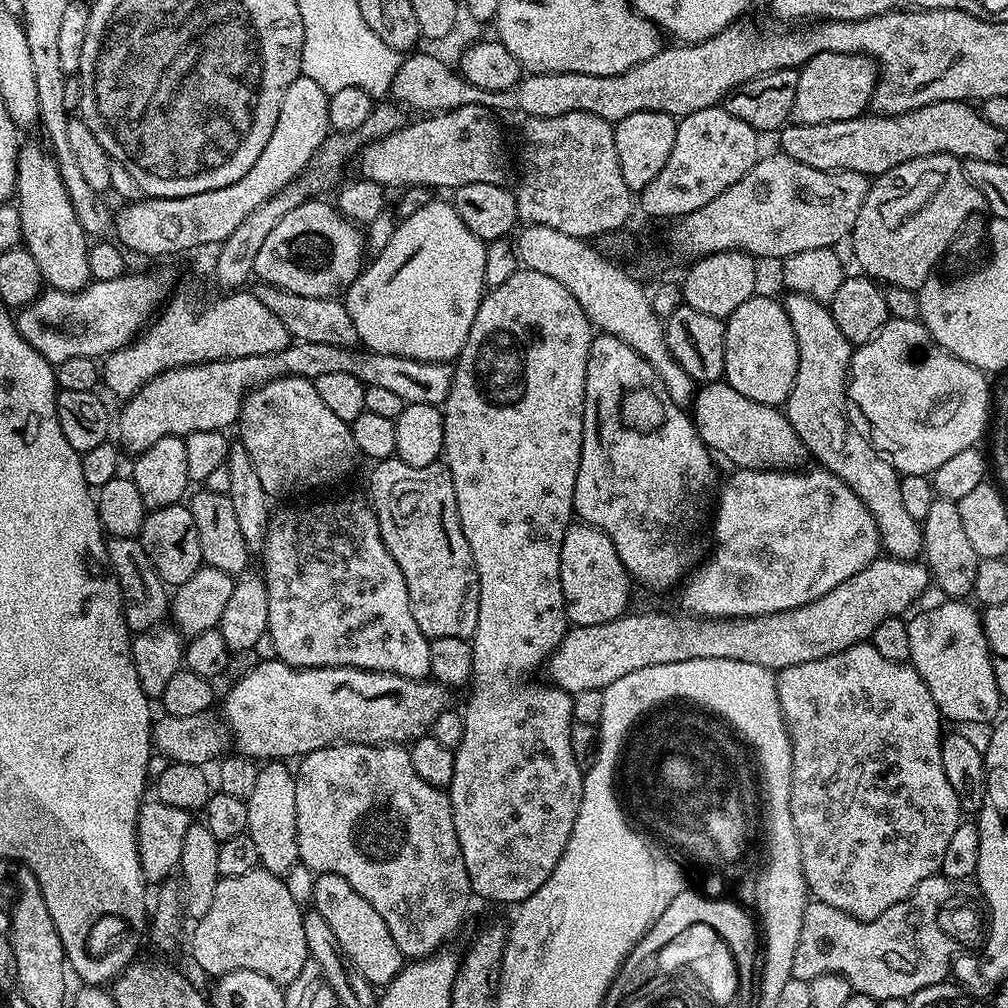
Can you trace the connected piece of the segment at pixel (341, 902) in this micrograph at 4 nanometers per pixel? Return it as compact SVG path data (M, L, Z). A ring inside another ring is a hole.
M321 872L313 880L316 880L312 884L312 900L316 903L313 904L314 911L322 914L330 930L334 930L334 938L347 963L355 971L357 968L370 983L386 986L404 967L406 957L398 950L390 926L382 922L382 914L378 914L378 910L374 910L374 906L370 906L370 902L366 902L366 898L362 898L362 894L338 874Z

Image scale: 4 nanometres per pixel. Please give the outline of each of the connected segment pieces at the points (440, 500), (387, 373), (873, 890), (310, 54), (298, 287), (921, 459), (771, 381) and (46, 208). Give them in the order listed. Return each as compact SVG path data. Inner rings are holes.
M393 458L379 461L373 468L376 469L368 480L367 495L378 518L382 542L386 542L390 558L398 562L398 570L402 570L406 578L410 610L414 614L414 622L418 622L418 630L422 630L429 641L438 638L471 638L478 626L480 575L474 566L470 542L466 542L466 534L462 534L462 522L458 518L458 498L454 494L454 478L447 463L406 466L406 462Z
M292 342L274 354L243 356L233 360L211 360L205 364L191 364L185 368L166 370L133 396L127 397L124 409L118 412L119 443L139 454L150 450L158 438L186 437L198 430L228 430L240 419L244 397L253 388L277 376L301 376L315 381L322 374L354 374L365 386L383 386L398 394L405 404L443 405L452 385L451 363L422 362L394 354L361 350L359 347L325 346L323 342Z
M871 642L855 644L841 652L818 658L814 662L802 662L798 666L783 668L775 673L780 713L788 725L788 737L792 743L792 777L790 778L790 814L794 818L794 830L798 834L798 846L802 854L802 870L813 897L834 910L842 910L859 920L873 920L878 914L886 914L890 906L898 906L912 895L926 878L937 875L942 857L954 830L962 823L962 809L958 794L946 778L942 762L942 717L926 682L916 673L911 663L900 663L883 657Z
M353 7L352 16L331 16L328 12L304 12L304 45L302 46L302 62L300 71L305 76L314 78L322 90L334 93L346 90L346 86L364 88L374 98L389 95L394 74L398 74L401 53L395 52L370 26L366 26L366 18L362 18L362 10Z
M313 198L299 204L262 242L253 273L263 283L310 298L335 297L355 282L366 264L366 236L340 213L335 203Z
M889 319L888 323L882 326L882 330L878 330L878 334L874 334L874 338L870 338L870 342L866 342L865 344L859 345L853 351L852 354L852 364L848 368L848 399L851 401L853 405L856 404L860 407L860 412L862 415L865 416L866 419L869 420L870 423L873 424L874 427L877 428L878 431L881 432L882 435L885 436L886 439L889 440L890 443L893 444L896 449L893 452L890 452L890 459L892 464L895 466L896 471L900 473L901 476L927 476L931 477L932 473L938 470L938 466L942 466L942 462L947 462L948 459L953 456L954 454L958 454L962 450L966 450L967 448L974 448L977 447L981 442L980 439L985 439L986 433L989 431L990 428L990 380L985 373L981 372L980 369L975 368L974 366L970 366L966 362L962 362L962 358L958 358L957 356L952 356L945 348L940 348L937 344L932 341L932 336L927 330L924 329L923 324L920 323L919 319L917 320L898 320L898 319Z
M751 296L738 310L734 310L724 326L726 330L726 362L723 379L738 394L762 402L780 406L787 401L798 374L798 342L794 338L794 326L786 314L783 303L772 296Z
M21 143L16 163L16 195L14 203L22 218L22 244L40 271L40 279L48 288L77 292L92 280L88 250L90 237L82 230L78 214L66 194L62 174L47 147Z

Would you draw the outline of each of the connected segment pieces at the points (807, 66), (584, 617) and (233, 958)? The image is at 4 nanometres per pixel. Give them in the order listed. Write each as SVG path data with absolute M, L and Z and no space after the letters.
M823 52L810 57L799 69L791 119L798 124L838 122L865 115L876 89L878 69L871 56L862 52Z
M573 522L568 525L566 538L562 538L560 577L569 625L578 628L598 626L629 611L628 599L632 596L633 585L628 571L614 550L614 542L610 542L608 535L592 524Z
M262 867L234 878L221 876L218 886L214 886L210 910L194 924L193 962L212 978L234 970L254 970L281 986L294 982L310 953L302 930L304 912L284 883L281 877Z

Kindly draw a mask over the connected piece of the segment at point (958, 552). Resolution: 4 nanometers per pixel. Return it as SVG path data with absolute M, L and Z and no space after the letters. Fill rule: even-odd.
M936 499L934 506L930 506L930 514L922 522L924 534L924 547L922 549L923 563L927 564L930 573L930 580L945 593L948 598L964 598L971 593L974 586L974 578L978 575L978 566L981 559L978 554L974 554L974 546L970 542L969 535L966 534L965 527L962 526L962 514L958 512L958 506L954 500Z

